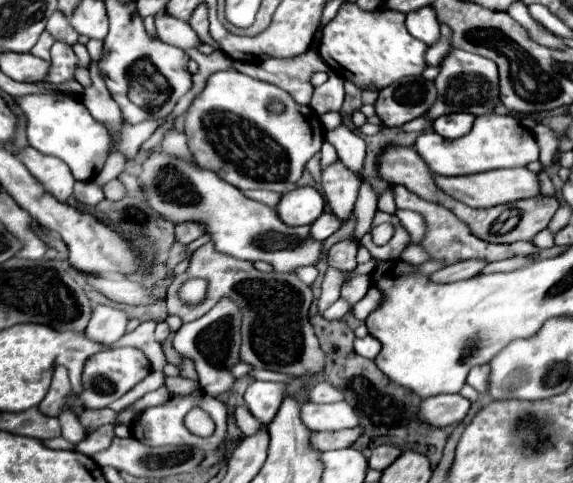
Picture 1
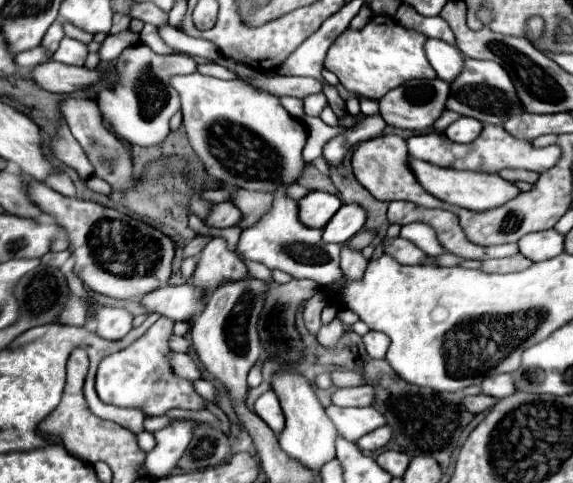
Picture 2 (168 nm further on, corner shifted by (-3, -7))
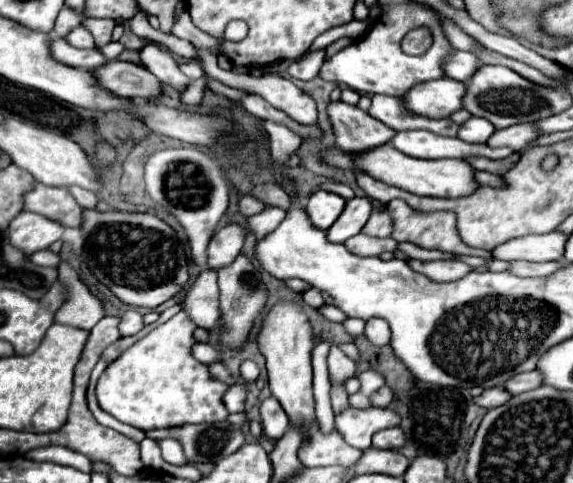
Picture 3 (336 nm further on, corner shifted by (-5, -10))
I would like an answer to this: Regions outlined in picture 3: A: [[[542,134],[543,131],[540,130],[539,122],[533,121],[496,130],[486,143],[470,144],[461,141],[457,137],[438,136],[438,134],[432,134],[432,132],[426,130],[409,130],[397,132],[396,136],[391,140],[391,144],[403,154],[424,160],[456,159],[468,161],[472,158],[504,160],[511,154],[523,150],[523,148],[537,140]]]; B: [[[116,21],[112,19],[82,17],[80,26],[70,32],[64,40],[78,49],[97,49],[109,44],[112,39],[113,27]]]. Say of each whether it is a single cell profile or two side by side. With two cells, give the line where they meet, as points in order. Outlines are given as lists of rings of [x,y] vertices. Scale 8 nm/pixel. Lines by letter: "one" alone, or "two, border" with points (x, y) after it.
A: two, border (486, 143), (493, 147), (507, 146), (514, 152)
B: two, border (80, 24), (90, 33), (95, 46)

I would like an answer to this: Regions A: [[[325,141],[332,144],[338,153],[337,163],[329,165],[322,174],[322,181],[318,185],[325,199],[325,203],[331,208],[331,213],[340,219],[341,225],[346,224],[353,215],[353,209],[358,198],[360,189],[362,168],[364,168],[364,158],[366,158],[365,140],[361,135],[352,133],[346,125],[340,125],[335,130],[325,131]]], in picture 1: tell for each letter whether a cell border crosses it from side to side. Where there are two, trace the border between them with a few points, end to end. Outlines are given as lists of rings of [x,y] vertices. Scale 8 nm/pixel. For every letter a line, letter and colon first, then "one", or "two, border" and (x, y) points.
A: two, border (339, 161), (350, 169), (360, 177)

